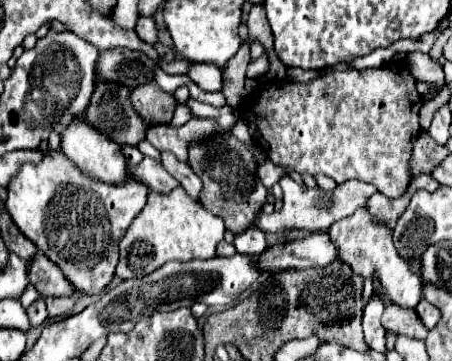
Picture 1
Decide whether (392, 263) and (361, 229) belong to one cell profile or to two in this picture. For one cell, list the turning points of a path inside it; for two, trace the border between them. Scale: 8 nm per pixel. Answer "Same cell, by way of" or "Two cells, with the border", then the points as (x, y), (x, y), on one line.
Same cell, by way of (388, 266)

